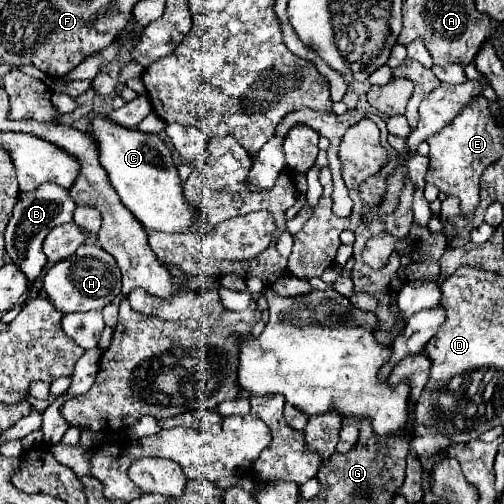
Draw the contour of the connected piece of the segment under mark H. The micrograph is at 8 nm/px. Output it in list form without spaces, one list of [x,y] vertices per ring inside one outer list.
[[[96,243],[80,245],[72,257],[50,267],[42,279],[42,285],[60,313],[102,309],[112,303],[112,299],[118,297],[122,291],[120,269],[116,265],[116,259],[110,253],[102,251],[102,247],[98,247]]]

